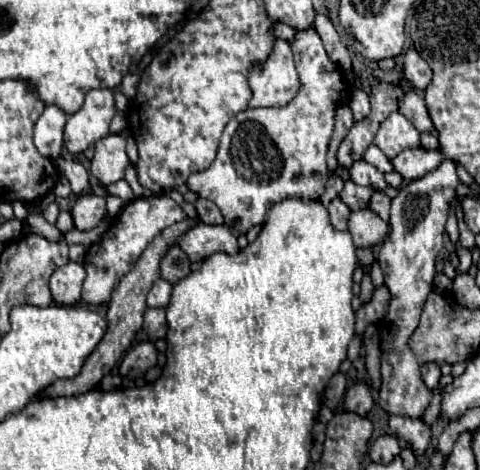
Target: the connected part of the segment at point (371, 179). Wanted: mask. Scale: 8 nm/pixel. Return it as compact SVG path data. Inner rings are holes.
M357 160L357 162L349 168L349 172L351 172L351 180L353 180L355 184L359 184L359 186L373 186L373 188L377 188L377 190L383 190L383 192L389 194L391 198L397 196L397 190L385 184L383 174L381 174L375 166L367 164L365 160Z

